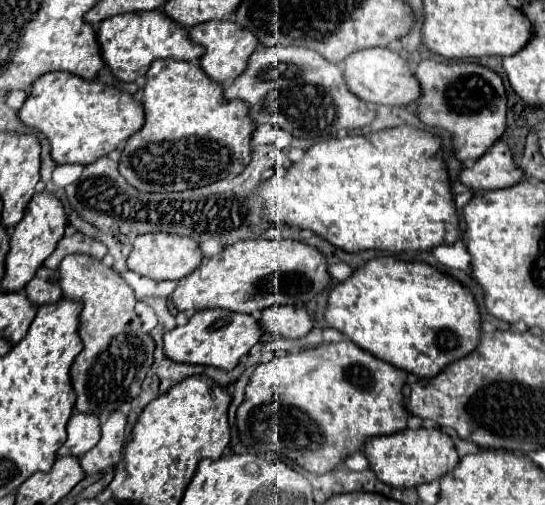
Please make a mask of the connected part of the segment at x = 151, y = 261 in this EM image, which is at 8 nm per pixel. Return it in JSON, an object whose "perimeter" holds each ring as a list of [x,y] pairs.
{"perimeter":[[[147,233],[135,239],[127,265],[131,271],[139,275],[145,275],[155,281],[163,281],[163,279],[183,279],[187,273],[193,273],[201,265],[201,261],[203,255],[195,239],[187,239],[181,235],[167,235],[167,233]]]}

